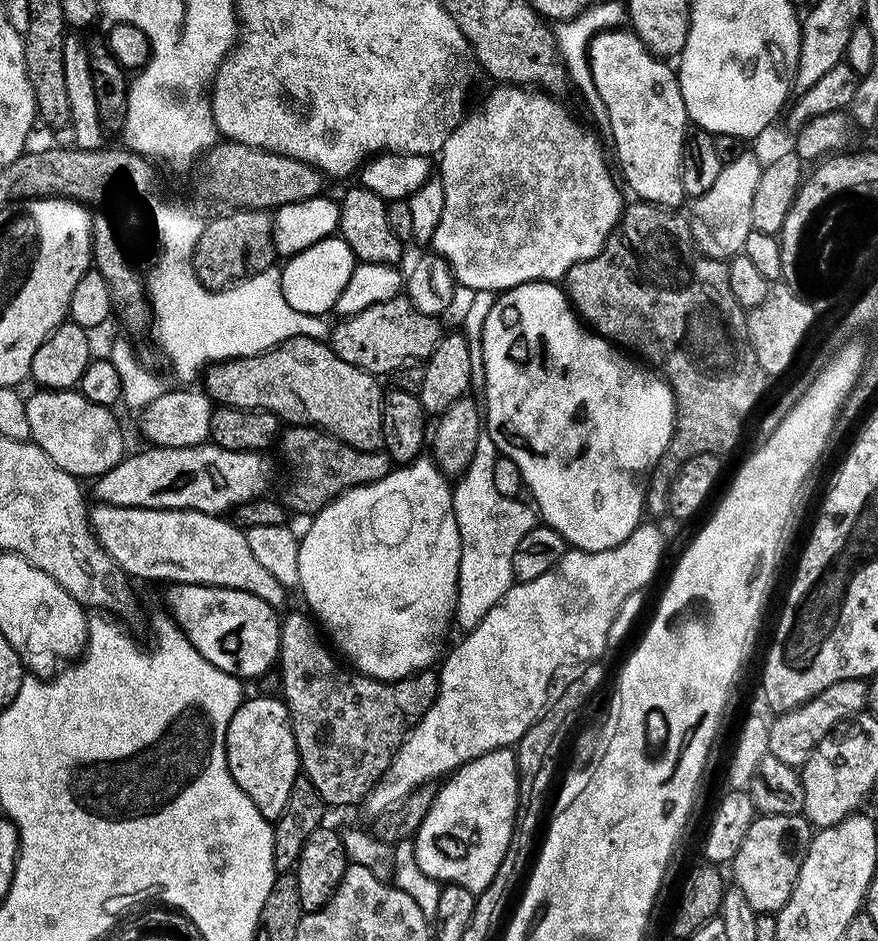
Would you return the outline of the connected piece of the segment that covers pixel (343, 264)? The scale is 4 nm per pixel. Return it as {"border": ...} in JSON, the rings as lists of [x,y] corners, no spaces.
{"border":[[[331,236],[319,240],[318,243],[311,244],[306,250],[293,253],[287,260],[289,261],[286,266],[281,267],[280,270],[283,298],[286,299],[288,305],[294,307],[294,310],[311,316],[327,315],[335,307],[338,295],[345,289],[346,283],[349,282],[350,276],[358,263],[352,247],[340,236]]]}

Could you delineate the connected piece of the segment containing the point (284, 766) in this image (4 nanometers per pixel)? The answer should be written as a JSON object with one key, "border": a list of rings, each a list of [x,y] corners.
{"border":[[[279,695],[252,696],[240,701],[226,730],[226,762],[234,782],[258,806],[258,814],[276,821],[288,808],[290,790],[301,775],[300,755],[292,733],[288,706]]]}

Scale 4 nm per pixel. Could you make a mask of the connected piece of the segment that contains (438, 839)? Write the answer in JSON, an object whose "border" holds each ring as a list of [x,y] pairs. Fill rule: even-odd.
{"border":[[[496,748],[493,752],[482,754],[457,768],[441,784],[444,785],[435,789],[432,805],[414,833],[416,861],[422,874],[440,881],[441,885],[457,884],[479,894],[490,886],[490,882],[494,882],[494,874],[498,874],[498,866],[502,866],[502,858],[506,858],[506,850],[510,846],[518,806],[515,751],[512,748]]]}

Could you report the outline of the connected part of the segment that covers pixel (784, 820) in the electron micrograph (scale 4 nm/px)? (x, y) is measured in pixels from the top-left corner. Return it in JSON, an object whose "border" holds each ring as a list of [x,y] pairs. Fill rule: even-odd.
{"border":[[[760,814],[752,821],[738,854],[732,860],[730,871],[736,879],[733,880],[735,888],[746,894],[746,902],[750,902],[756,913],[775,914],[783,908],[796,885],[809,839],[810,825],[803,815]]]}

